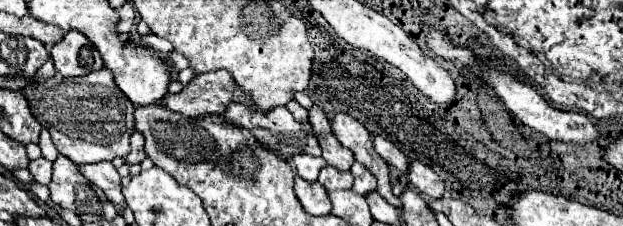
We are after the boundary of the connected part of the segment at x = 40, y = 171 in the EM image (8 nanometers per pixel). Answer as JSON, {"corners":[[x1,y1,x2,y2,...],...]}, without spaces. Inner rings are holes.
{"corners":[[39,156,37,160,33,160,29,164,29,172,33,174,33,178,39,182,39,184,49,184,51,182,51,172,53,172,53,162]]}

